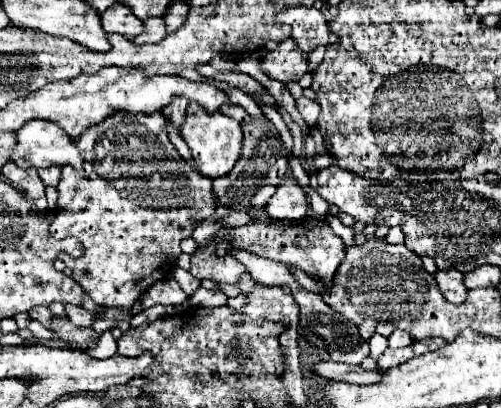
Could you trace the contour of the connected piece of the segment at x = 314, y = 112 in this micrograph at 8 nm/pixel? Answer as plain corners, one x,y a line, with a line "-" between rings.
298,98
296,100
296,108
300,112
300,116
306,120
308,126
314,126
316,120
318,120
318,114
320,114
320,104
314,102
314,100
308,100
308,98

